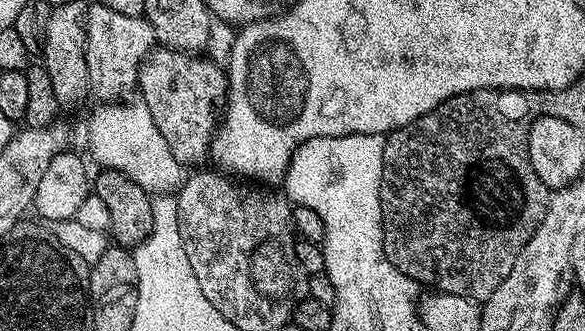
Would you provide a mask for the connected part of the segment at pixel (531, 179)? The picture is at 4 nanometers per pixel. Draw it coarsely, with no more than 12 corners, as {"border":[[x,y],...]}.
{"border":[[449,97],[385,134],[382,242],[484,303],[532,239],[534,105]]}

